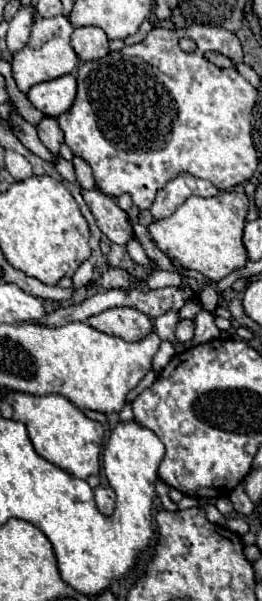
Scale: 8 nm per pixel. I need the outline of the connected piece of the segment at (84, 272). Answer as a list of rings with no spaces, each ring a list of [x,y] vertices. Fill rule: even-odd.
[[[84,262],[84,264],[76,270],[76,274],[72,276],[72,288],[74,288],[74,290],[76,290],[76,288],[84,288],[84,286],[88,286],[92,280],[94,280],[92,264],[90,264],[90,262]]]

